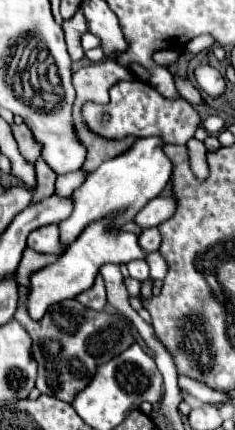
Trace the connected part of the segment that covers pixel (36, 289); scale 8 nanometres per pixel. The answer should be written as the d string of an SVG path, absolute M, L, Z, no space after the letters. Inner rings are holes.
M96 222L96 224L90 224L78 238L76 242L72 242L64 254L60 254L60 258L34 272L30 276L30 292L26 296L26 300L22 300L22 304L26 306L28 310L28 316L32 320L40 320L46 310L52 306L52 304L58 304L60 300L66 300L66 298L76 298L80 292L88 290L100 270L102 264L106 262L116 262L116 264L126 264L134 258L144 258L144 252L140 250L138 246L138 238L136 234L132 232L118 232L118 230L108 230L106 228L106 222Z

